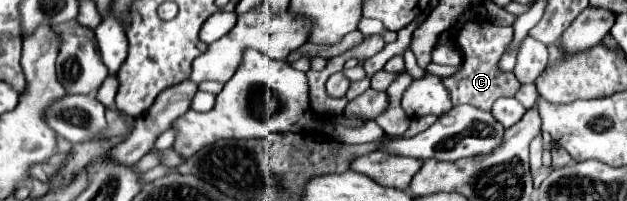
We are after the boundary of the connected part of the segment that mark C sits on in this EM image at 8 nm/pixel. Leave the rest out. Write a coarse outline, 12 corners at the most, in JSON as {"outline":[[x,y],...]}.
{"outline":[[486,19],[464,25],[462,71],[442,79],[452,105],[490,111],[520,89],[498,69],[512,27]]}

